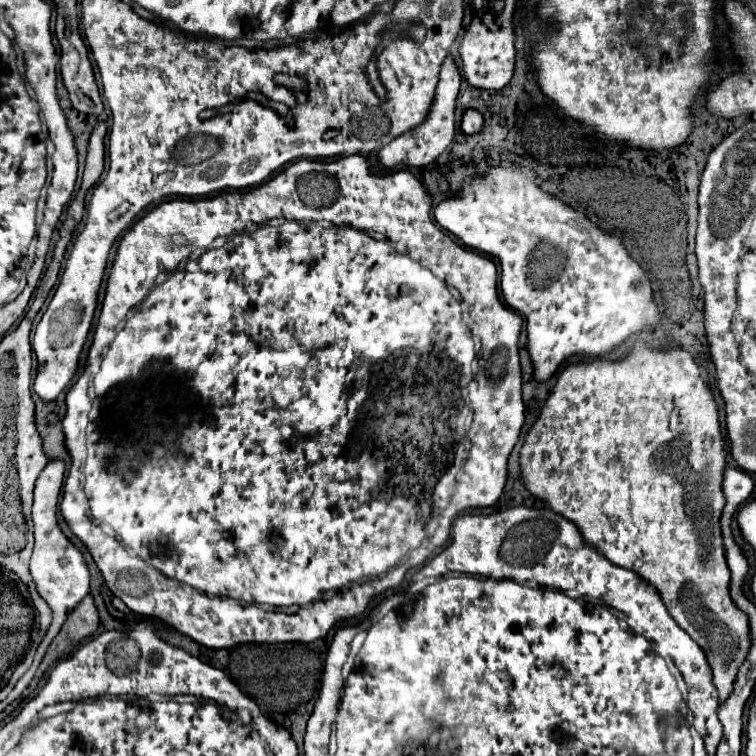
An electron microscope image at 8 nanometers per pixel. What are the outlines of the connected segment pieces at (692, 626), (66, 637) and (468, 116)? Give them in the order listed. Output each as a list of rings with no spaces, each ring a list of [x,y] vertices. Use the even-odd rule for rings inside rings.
[[[636,342],[632,354],[620,362],[608,362],[608,360],[592,360],[592,362],[578,362],[578,364],[568,364],[564,368],[564,372],[558,376],[558,382],[552,390],[552,396],[548,398],[540,418],[536,420],[536,424],[530,428],[526,442],[522,446],[520,452],[520,466],[522,466],[522,476],[526,482],[526,488],[548,502],[548,506],[554,512],[560,512],[564,518],[568,518],[570,522],[574,522],[584,540],[588,544],[594,544],[600,552],[604,552],[604,556],[612,562],[618,564],[622,568],[630,568],[634,572],[638,572],[646,582],[650,582],[662,596],[670,616],[678,622],[678,626],[682,630],[686,630],[690,634],[690,638],[694,642],[700,644],[700,648],[704,650],[710,666],[712,666],[712,674],[714,674],[714,686],[718,688],[720,694],[720,702],[724,702],[730,692],[732,692],[732,684],[736,678],[736,672],[740,668],[740,664],[744,662],[750,642],[748,642],[748,618],[738,612],[738,608],[734,606],[734,602],[730,600],[728,594],[728,580],[730,580],[730,570],[726,566],[724,560],[724,550],[722,550],[722,534],[720,534],[720,512],[724,508],[724,494],[722,494],[722,472],[726,468],[726,450],[724,450],[724,436],[720,430],[720,422],[718,422],[718,410],[714,404],[714,398],[708,390],[708,386],[702,382],[698,366],[694,364],[692,356],[686,350],[680,348],[670,348],[670,350],[658,350],[658,348],[650,348],[648,344]]]
[[[88,594],[88,596],[72,610],[72,614],[68,616],[68,620],[64,622],[62,630],[60,630],[58,636],[54,638],[50,650],[46,652],[40,670],[46,670],[46,668],[48,668],[50,664],[54,664],[56,660],[68,656],[70,652],[74,652],[74,650],[68,650],[68,648],[78,646],[78,642],[82,642],[84,638],[88,638],[96,628],[98,628],[98,610],[96,610],[96,604],[94,604],[92,596]]]
[[[466,110],[464,112],[464,116],[462,116],[462,130],[464,130],[464,134],[476,134],[478,130],[480,130],[480,126],[482,126],[482,114],[478,112],[478,110]]]

